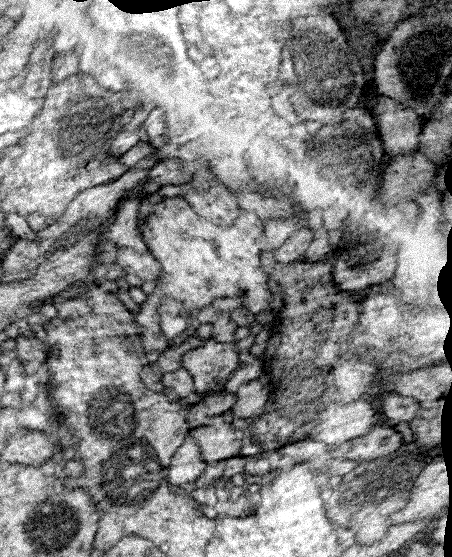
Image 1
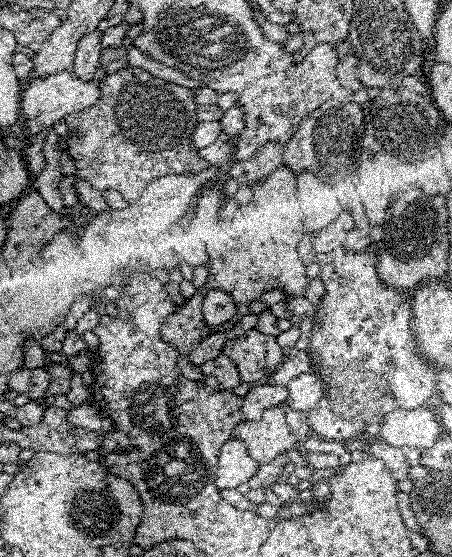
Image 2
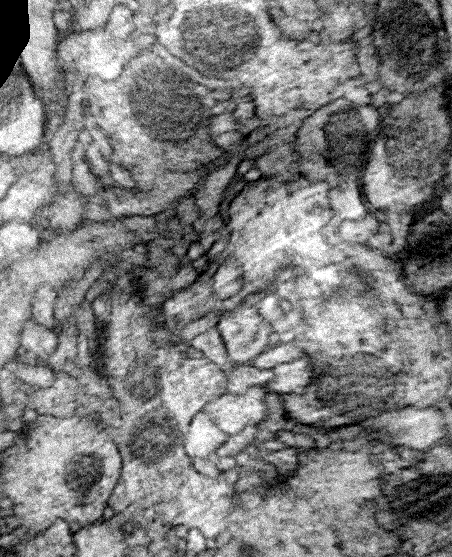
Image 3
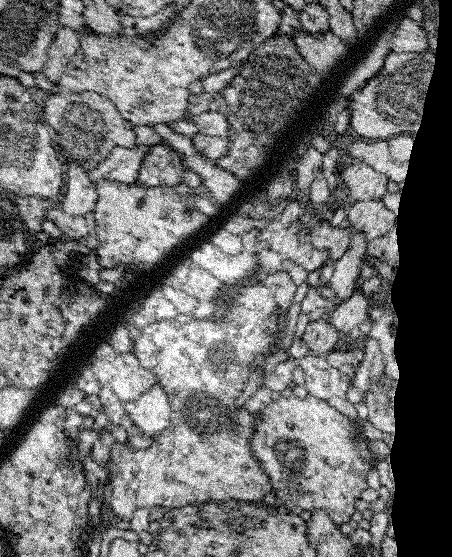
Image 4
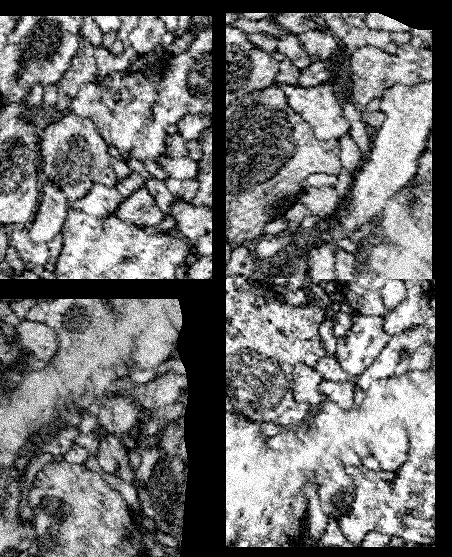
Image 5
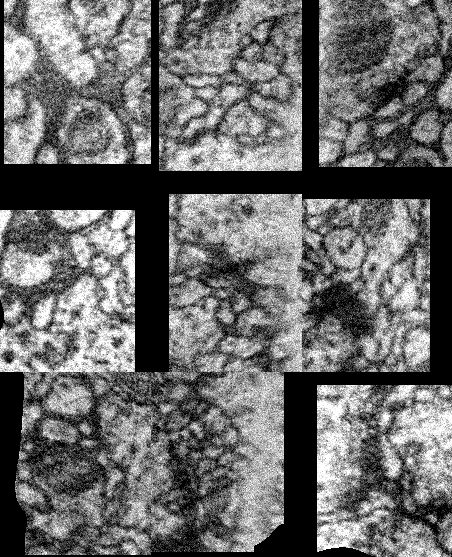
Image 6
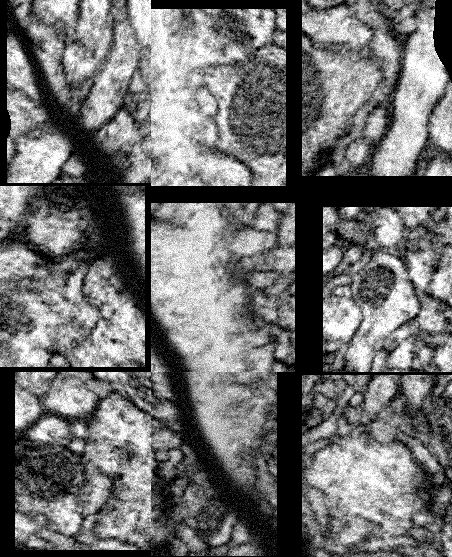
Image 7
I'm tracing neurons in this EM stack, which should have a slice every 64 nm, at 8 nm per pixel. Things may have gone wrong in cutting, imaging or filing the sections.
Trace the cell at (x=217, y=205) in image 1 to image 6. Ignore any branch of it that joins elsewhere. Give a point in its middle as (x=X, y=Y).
(x=241, y=121)

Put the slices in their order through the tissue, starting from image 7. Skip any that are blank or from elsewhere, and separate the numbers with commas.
7, 6, 5, 4, 3, 2, 1

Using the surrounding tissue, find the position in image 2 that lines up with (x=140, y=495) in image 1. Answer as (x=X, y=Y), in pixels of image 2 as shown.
(x=184, y=495)

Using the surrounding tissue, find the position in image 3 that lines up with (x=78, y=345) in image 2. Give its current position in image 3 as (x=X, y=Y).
(x=87, y=311)

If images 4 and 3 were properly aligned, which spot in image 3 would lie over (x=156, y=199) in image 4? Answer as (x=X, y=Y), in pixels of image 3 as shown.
(x=274, y=184)

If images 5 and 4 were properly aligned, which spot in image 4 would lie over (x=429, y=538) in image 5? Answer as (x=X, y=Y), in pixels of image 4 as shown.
(x=199, y=505)

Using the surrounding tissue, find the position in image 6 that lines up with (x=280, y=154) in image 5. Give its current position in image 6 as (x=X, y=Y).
(x=380, y=35)

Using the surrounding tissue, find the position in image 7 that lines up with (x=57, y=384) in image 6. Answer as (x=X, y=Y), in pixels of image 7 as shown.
(x=68, y=382)

